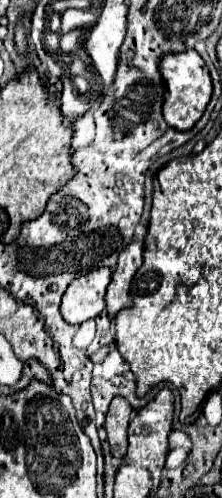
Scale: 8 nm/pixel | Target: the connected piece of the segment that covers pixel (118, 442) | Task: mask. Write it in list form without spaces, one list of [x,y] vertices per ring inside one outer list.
[[[115,396],[111,400],[107,420],[105,420],[105,428],[107,428],[107,436],[109,436],[109,444],[111,444],[111,454],[115,458],[125,456],[127,426],[131,420],[131,412],[133,412],[133,408],[129,406],[129,402],[123,396]]]

